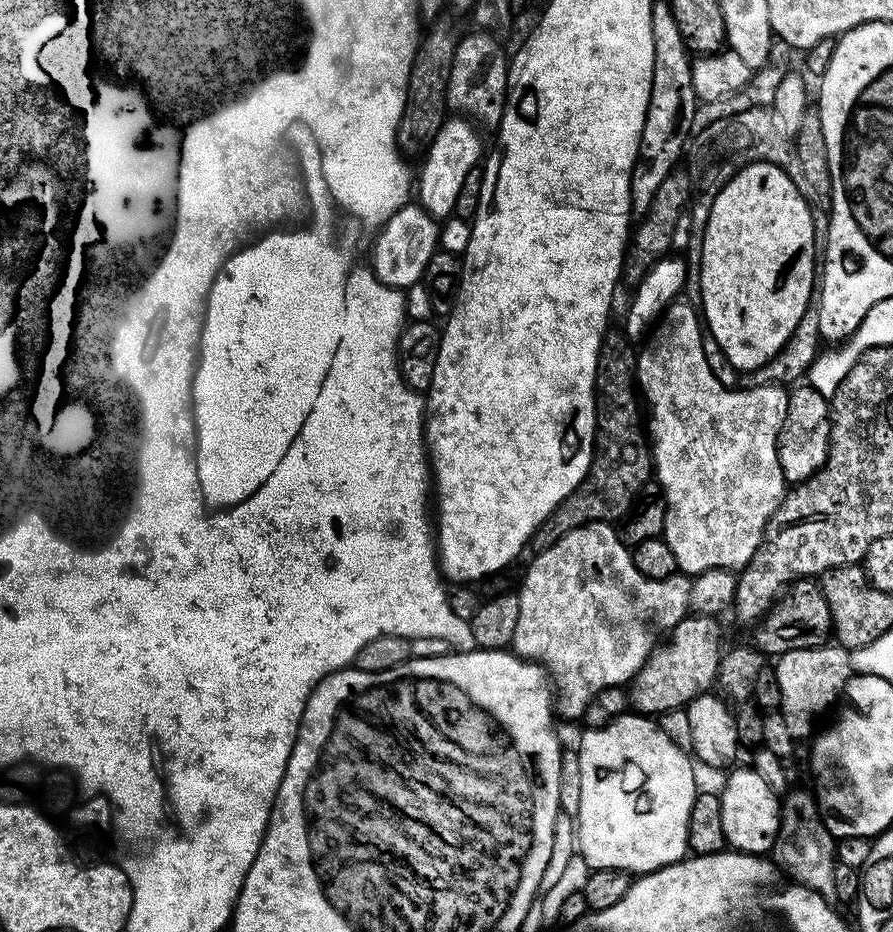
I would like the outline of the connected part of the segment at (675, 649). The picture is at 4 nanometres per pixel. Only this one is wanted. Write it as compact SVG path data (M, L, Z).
M699 614L685 615L684 619L676 623L671 629L668 644L655 649L645 659L644 667L640 669L636 679L630 684L630 700L635 711L640 714L659 714L669 712L675 708L684 708L698 699L698 697L711 693L720 674L722 647L720 648L720 623L715 616L701 616Z

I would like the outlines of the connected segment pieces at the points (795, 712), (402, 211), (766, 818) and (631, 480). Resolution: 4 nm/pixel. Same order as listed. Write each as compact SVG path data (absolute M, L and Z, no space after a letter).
M825 646L810 650L790 650L775 661L774 678L782 690L782 710L790 715L801 738L813 735L812 727L823 712L837 707L836 699L845 695L848 682L854 675L852 658L847 648Z
M405 206L399 208L397 212L389 215L387 222L375 233L372 244L372 268L376 271L376 276L380 279L379 283L386 288L395 288L397 290L407 290L411 284L418 284L423 281L424 271L430 262L430 258L440 248L441 225L437 217L428 215L423 208L419 206Z
M755 767L740 768L727 773L728 781L719 789L722 802L722 830L726 830L727 847L737 852L768 854L776 847L776 837L780 834L781 797L756 772Z
M612 335L600 345L594 393L595 412L596 436L594 435L592 464L588 473L584 475L582 483L557 506L548 521L536 529L536 535L530 541L533 549L549 548L554 542L570 534L570 530L581 528L583 524L616 522L616 519L619 521L627 517L638 497L645 491L644 483L653 479L654 465L650 444L646 439L645 429L644 432L640 429L642 408L634 387L634 352Z

